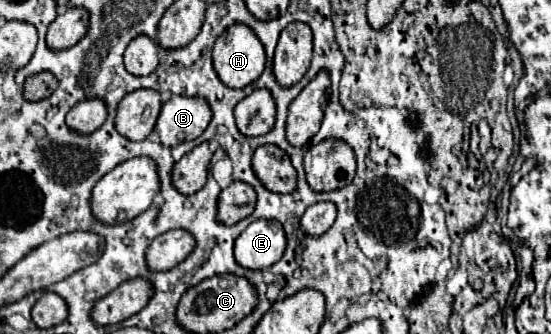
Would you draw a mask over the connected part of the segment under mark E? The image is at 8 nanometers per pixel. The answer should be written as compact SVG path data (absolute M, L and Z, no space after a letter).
M275 220L251 222L235 242L235 258L243 268L263 270L281 260L287 248L283 226Z

